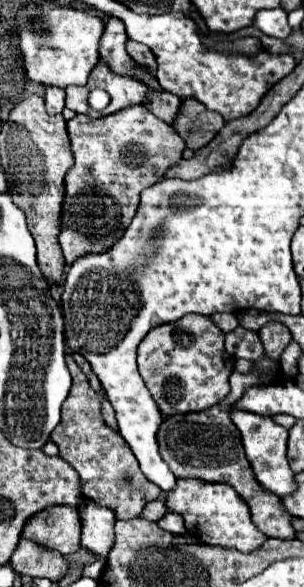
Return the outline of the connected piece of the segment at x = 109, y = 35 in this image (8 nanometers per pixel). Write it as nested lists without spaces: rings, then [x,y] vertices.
[[[106,17],[106,29],[104,29],[104,35],[100,41],[100,59],[106,61],[116,73],[142,77],[142,81],[150,89],[162,89],[154,75],[136,69],[136,63],[126,53],[126,47],[124,47],[126,41],[128,41],[128,37],[126,37],[126,29],[124,29],[122,21],[118,21],[118,17]]]

